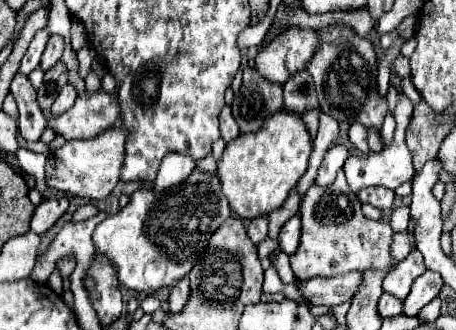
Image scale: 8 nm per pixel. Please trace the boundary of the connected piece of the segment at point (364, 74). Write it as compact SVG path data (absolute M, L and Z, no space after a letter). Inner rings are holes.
M345 24L323 28L321 34L323 44L313 60L307 64L307 72L313 76L315 82L321 112L329 114L337 122L359 122L367 128L379 130L387 114L387 98L379 98L379 90L375 90L377 52L373 44L355 34Z

